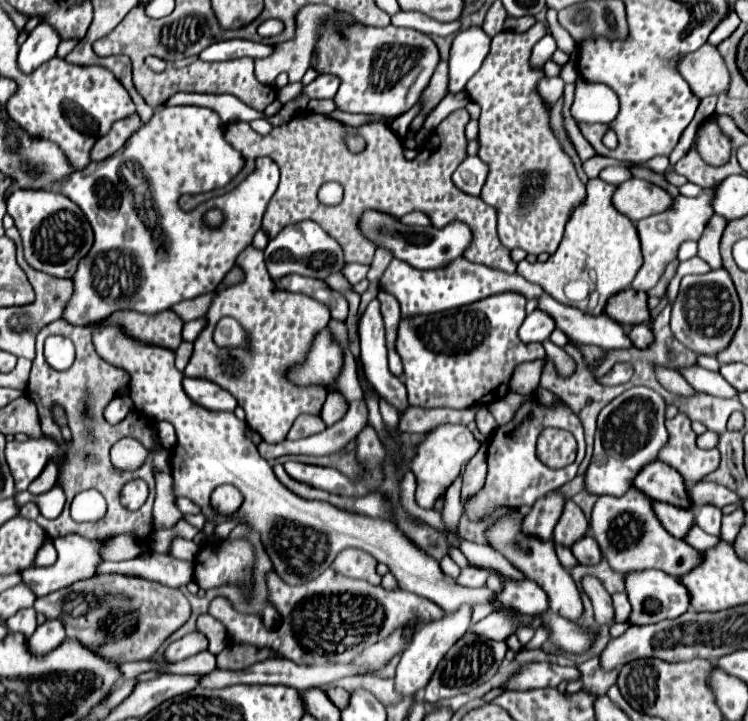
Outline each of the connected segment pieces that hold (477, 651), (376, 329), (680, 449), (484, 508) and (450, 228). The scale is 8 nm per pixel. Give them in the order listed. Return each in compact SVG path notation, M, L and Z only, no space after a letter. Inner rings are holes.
M470 632L464 634L462 640L452 646L452 650L448 652L448 656L444 656L444 660L440 662L440 668L436 668L436 672L432 676L432 682L426 688L426 696L424 698L428 702L438 702L442 698L452 698L456 694L470 692L480 682L490 680L498 672L504 656L506 656L506 652L508 652L506 642L486 640L486 638L480 638L480 636L470 634Z
M372 300L360 320L360 350L362 350L362 364L368 374L368 382L374 386L374 390L392 404L398 414L404 414L408 410L408 396L406 386L402 380L398 380L390 368L388 368L388 350L384 340L384 322L380 314L380 302Z
M682 412L676 418L666 420L666 428L670 440L658 458L676 468L684 476L686 484L698 482L702 476L718 468L720 454L716 452L716 448L700 450L696 446L696 434L690 428L690 420Z
M534 396L522 406L520 412L516 412L514 420L506 426L500 426L492 438L490 438L490 446L488 446L488 478L484 488L472 496L464 508L464 514L468 514L470 518L480 518L484 514L488 514L492 508L504 506L504 508L522 508L522 506L532 506L538 498L546 496L548 492L558 490L560 486L564 486L568 480L572 480L578 472L578 466L584 458L584 432L582 432L582 424L578 420L578 416L566 406L566 404L558 404L552 408L542 406ZM548 426L554 428L562 428L572 432L572 436L578 442L578 454L576 460L560 470L550 470L544 464L540 464L540 460L536 458L536 440L540 436L540 432Z
M366 212L366 234L376 242L376 246L390 248L394 258L400 258L418 270L438 270L448 266L456 258L462 258L474 240L470 226L460 220L454 220L444 228L404 226L400 220L392 220L392 216L382 216L378 212Z

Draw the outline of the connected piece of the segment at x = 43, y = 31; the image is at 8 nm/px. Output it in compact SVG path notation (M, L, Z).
M38 24L20 46L18 68L24 74L32 74L40 64L46 64L56 56L56 48L60 44L58 32L48 24Z

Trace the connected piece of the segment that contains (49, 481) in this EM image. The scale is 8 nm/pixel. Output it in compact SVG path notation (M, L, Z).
M48 462L48 464L46 464L46 468L42 470L42 474L40 474L40 476L38 476L30 486L28 486L28 492L30 492L30 494L34 494L34 496L48 492L48 490L56 484L56 472L58 472L56 464Z

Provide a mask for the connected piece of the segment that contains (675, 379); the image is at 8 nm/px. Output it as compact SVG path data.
M658 368L658 380L664 388L668 388L670 392L674 394L682 394L682 396L690 396L694 394L692 386L674 370L664 370L664 368Z

